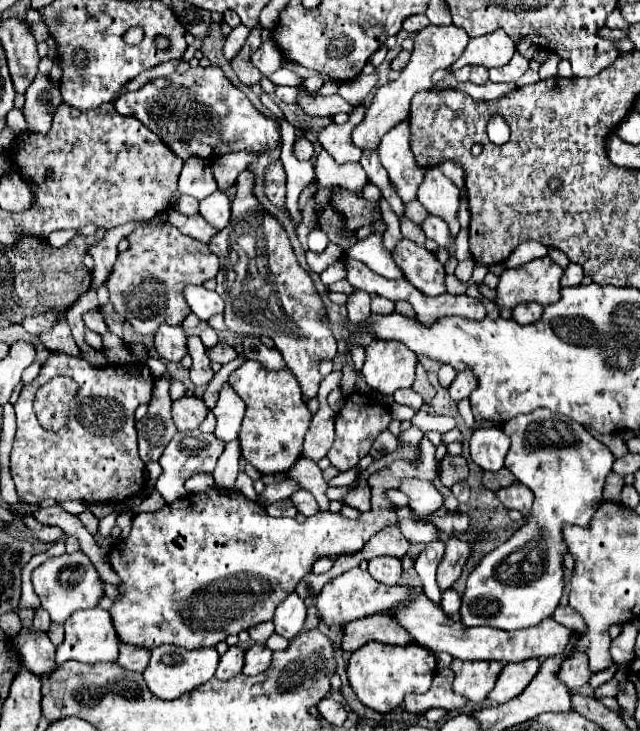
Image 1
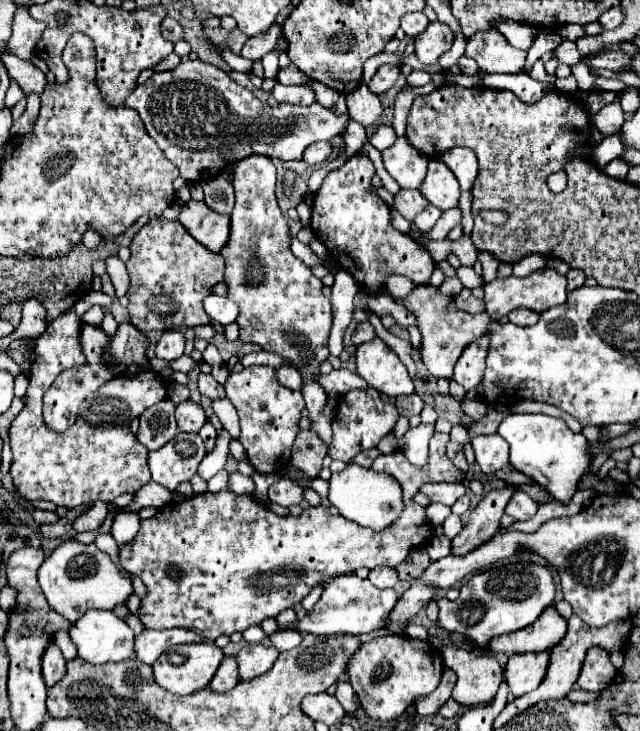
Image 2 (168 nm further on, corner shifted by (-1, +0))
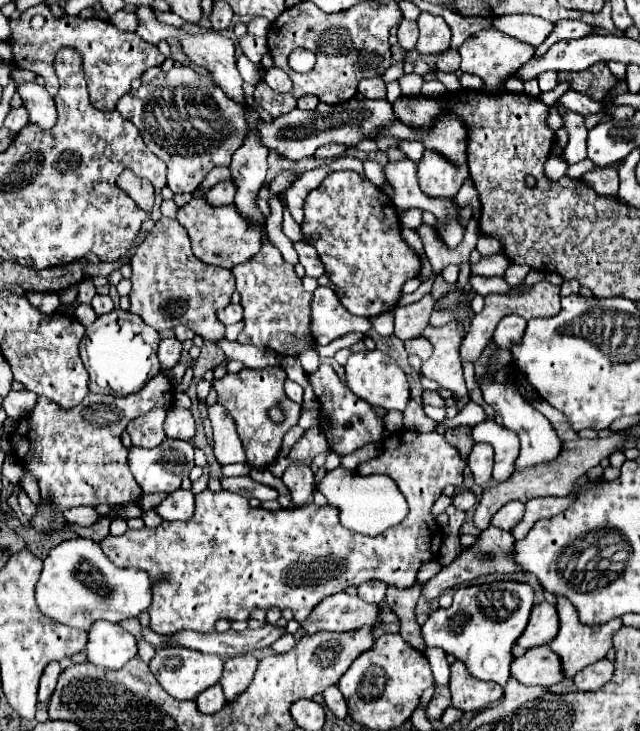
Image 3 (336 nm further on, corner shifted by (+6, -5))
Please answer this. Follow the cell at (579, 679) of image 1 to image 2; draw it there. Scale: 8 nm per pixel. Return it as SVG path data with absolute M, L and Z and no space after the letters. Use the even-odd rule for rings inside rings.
M593 646L593 648L589 648L589 652L585 656L577 684L583 690L599 692L613 684L615 674L617 674L617 670L609 662L609 652L601 646Z

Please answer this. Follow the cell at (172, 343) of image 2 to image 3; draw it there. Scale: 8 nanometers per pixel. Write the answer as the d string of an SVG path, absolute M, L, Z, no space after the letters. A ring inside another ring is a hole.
M162 339L160 341L160 365L162 369L172 369L182 357L182 345L178 339Z

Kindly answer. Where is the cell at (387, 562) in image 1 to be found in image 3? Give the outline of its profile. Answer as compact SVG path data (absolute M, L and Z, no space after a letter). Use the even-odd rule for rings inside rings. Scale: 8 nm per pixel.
M366 581L364 585L358 587L358 597L364 599L366 603L380 605L386 597L386 585L382 581Z

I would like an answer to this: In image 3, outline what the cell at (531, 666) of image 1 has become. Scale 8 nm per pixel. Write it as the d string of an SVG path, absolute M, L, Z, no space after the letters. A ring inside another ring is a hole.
M548 645L532 647L522 657L516 657L510 673L520 683L538 687L552 687L564 679L562 661Z

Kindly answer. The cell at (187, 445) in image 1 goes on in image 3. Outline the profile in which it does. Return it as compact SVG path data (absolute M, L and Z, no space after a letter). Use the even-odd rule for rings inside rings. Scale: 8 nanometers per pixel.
M164 439L154 449L132 445L128 453L128 465L136 483L144 493L172 493L180 489L182 479L186 479L194 467L194 447L188 441L178 441L178 439Z

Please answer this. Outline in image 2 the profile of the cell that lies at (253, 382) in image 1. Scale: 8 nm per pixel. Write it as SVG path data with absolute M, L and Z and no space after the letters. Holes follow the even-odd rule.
M249 366L231 374L225 384L225 392L237 408L241 420L241 444L255 470L261 474L279 474L289 468L291 448L301 430L301 410L305 408L301 392L281 386L271 366Z

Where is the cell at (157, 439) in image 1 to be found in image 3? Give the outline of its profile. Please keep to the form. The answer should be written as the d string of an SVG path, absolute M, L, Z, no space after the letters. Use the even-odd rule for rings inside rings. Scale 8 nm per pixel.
M152 409L150 413L140 415L134 421L130 421L126 431L132 437L132 445L146 447L146 449L160 445L160 441L166 439L166 435L162 431L164 417L166 417L164 409Z

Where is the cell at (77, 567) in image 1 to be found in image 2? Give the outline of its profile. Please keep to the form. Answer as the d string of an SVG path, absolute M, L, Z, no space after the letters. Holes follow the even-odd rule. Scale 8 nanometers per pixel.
M67 540L53 550L53 554L41 564L37 578L49 606L69 622L79 620L89 608L113 610L115 604L125 602L133 592L131 582L119 574L117 566L105 552L95 544L79 544L73 540Z

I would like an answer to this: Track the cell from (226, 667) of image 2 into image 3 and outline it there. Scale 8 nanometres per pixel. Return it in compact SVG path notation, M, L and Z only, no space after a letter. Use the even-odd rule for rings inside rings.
M214 685L212 689L206 689L206 691L200 693L194 701L196 701L198 711L200 711L200 713L206 713L206 715L214 715L214 713L218 713L218 711L226 705L220 685Z

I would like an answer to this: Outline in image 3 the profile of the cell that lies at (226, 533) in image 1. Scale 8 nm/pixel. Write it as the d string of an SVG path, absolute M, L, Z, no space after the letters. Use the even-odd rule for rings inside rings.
M396 431L394 435L390 435L388 439L384 439L382 443L382 453L362 465L358 465L358 469L362 469L362 475L374 475L374 473L384 473L388 477L392 477L398 485L398 489L402 491L402 495L406 497L408 501L408 515L406 519L392 527L392 529L386 529L384 533L380 533L378 537L360 537L358 533L354 531L348 531L340 525L340 519L338 519L338 509L332 507L332 505L324 505L324 507L318 507L314 503L308 503L308 505L302 505L300 509L278 509L278 511L266 511L262 507L250 507L248 499L246 497L240 497L238 493L232 493L232 491L218 491L218 493L212 493L210 489L204 489L202 493L196 495L196 511L194 511L194 517L190 521L164 521L160 527L156 529L128 529L124 535L108 535L100 541L100 547L104 551L104 555L110 557L110 561L118 567L138 567L138 569L144 569L148 571L148 575L154 579L154 601L148 609L150 613L150 629L160 633L160 635L170 635L170 633L176 633L180 629L192 629L192 631L202 631L202 633L208 633L208 631L214 631L214 623L218 619L228 619L228 621L246 621L250 611L254 607L260 607L260 609L270 609L270 607L278 607L278 609L290 609L294 613L294 621L298 623L304 623L306 617L310 615L310 611L328 595L334 595L334 593L340 593L340 591L346 591L350 585L358 587L366 581L382 581L386 585L394 585L398 589L408 589L416 583L416 575L420 571L420 567L432 559L438 557L440 553L440 545L442 545L442 527L438 527L436 519L432 517L432 505L436 503L436 499L442 495L442 489L446 485L454 485L454 487L460 487L462 485L462 479L464 479L464 467L466 467L466 459L460 455L460 451L452 445L448 445L448 441L444 439L444 435L432 431L432 433L418 433L418 431Z

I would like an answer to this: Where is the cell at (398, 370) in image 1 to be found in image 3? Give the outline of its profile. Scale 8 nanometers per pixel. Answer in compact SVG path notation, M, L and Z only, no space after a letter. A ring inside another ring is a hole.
M378 349L354 353L354 355L350 355L350 359L344 367L346 367L346 385L350 387L350 391L356 393L360 399L368 401L372 407L404 411L404 407L408 405L410 391L408 391L406 375L390 355L386 355Z

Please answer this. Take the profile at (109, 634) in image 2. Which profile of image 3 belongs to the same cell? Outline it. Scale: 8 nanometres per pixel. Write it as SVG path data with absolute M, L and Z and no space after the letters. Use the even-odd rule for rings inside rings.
M96 621L88 633L88 645L84 653L92 665L104 669L122 669L138 655L138 647L134 635L120 625L110 621Z

